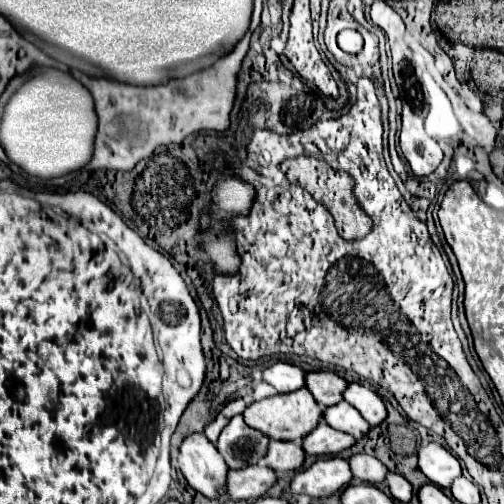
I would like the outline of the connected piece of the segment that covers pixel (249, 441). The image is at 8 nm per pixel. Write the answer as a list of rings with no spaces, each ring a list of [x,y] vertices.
[[[240,414],[240,416],[234,416],[230,424],[222,430],[222,436],[216,442],[216,448],[222,452],[226,464],[232,470],[238,470],[238,468],[264,462],[268,444],[270,444],[270,438],[264,436],[264,432],[250,428]]]

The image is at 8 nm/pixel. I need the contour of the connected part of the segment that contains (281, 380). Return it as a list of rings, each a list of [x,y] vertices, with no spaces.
[[[276,362],[264,370],[264,380],[278,392],[294,392],[306,386],[306,370],[288,362]]]

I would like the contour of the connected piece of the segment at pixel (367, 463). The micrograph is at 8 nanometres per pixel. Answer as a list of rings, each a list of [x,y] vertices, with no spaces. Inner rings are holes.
[[[356,454],[348,462],[350,468],[354,468],[354,478],[368,484],[382,484],[386,480],[386,474],[390,472],[378,458],[368,454]]]

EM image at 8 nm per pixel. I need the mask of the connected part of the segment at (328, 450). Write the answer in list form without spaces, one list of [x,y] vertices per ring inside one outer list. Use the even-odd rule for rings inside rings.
[[[322,422],[314,432],[310,432],[310,436],[306,436],[306,440],[302,442],[302,448],[306,450],[306,454],[326,456],[326,454],[340,454],[352,448],[354,444],[356,444],[354,436],[334,430],[326,422]]]

